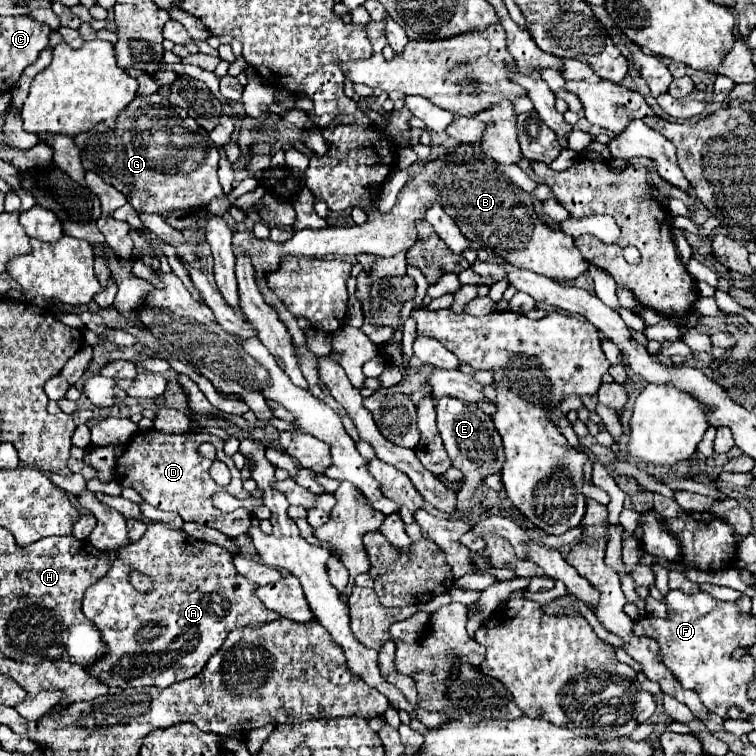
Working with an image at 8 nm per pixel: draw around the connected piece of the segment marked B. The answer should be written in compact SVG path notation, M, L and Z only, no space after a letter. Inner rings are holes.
M459 144L449 156L443 156L439 160L427 162L421 172L411 178L403 190L397 196L397 204L393 206L391 212L381 214L381 212L373 212L369 214L367 222L357 226L329 226L323 230L299 230L291 236L291 240L283 242L283 244L275 244L271 240L257 240L253 238L249 232L233 232L233 246L235 248L247 248L247 246L255 246L255 250L251 250L251 262L255 272L261 274L269 274L279 270L279 264L287 258L287 256L305 256L305 258L327 258L327 256L357 256L357 254L375 254L375 256L395 256L401 250L411 248L411 244L415 244L415 220L417 218L425 218L425 210L437 200L445 212L461 226L463 236L467 236L469 240L475 240L477 244L481 244L483 248L493 250L495 254L499 254L505 262L513 264L515 268L523 268L523 270L533 270L537 274L543 274L547 278L553 280L573 280L581 274L587 272L589 262L583 260L581 252L575 248L573 238L565 236L559 228L549 228L545 226L537 214L533 212L533 200L529 196L529 192L519 190L515 184L511 184L509 180L505 180L501 174L495 172L493 168L495 160L493 158L485 158L485 160L477 160L473 156L473 144Z

